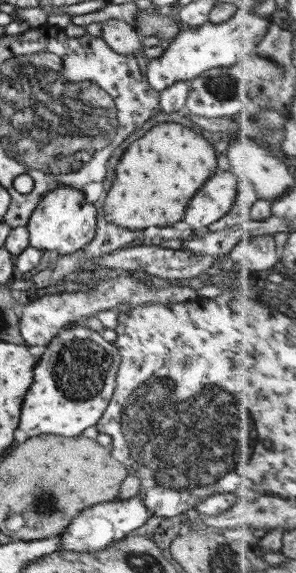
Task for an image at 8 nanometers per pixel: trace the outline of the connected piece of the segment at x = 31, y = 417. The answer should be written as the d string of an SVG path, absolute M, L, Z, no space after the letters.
M72 324L60 329L45 345L39 362L33 366L32 382L27 387L27 394L23 398L23 406L19 408L19 428L27 436L37 434L59 434L59 437L77 437L89 426L97 424L108 402L111 400L115 388L117 368L120 356L117 349L103 339L99 332L93 331L83 324Z

